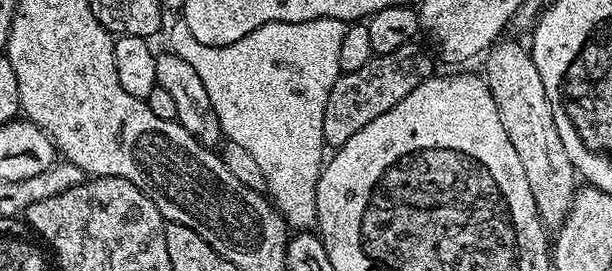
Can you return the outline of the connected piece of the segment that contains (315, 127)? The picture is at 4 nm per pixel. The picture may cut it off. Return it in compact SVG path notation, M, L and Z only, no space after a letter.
M343 19L267 23L242 37L242 41L234 41L225 47L211 47L202 45L202 41L194 41L194 33L186 29L183 21L176 21L168 35L172 42L171 54L182 57L182 61L190 61L202 85L206 85L210 105L214 105L214 113L218 113L223 138L242 145L254 157L262 169L271 202L289 228L300 233L316 227L316 194L326 162L322 113L326 113L326 97L330 97L330 89L342 73L338 52L342 49L342 37L346 37L348 26Z

